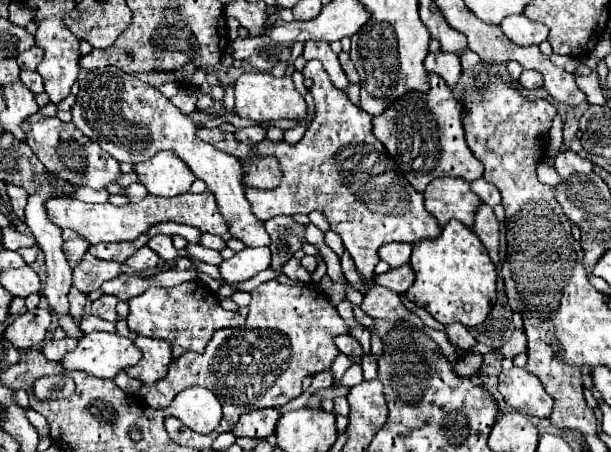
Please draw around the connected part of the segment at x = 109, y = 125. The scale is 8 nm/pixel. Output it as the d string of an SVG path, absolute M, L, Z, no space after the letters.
M117 67L89 71L81 81L81 91L71 113L75 127L91 141L99 143L99 147L105 153L113 155L113 159L117 161L135 165L151 159L159 151L173 151L175 155L179 155L179 159L183 159L183 163L187 163L197 179L207 183L209 191L215 195L223 219L229 223L229 233L235 239L245 245L271 245L263 221L255 219L245 197L243 169L239 159L217 151L213 145L201 141L195 135L197 125L177 107L173 107L171 101L163 97L155 87L145 85L143 81L123 73Z

